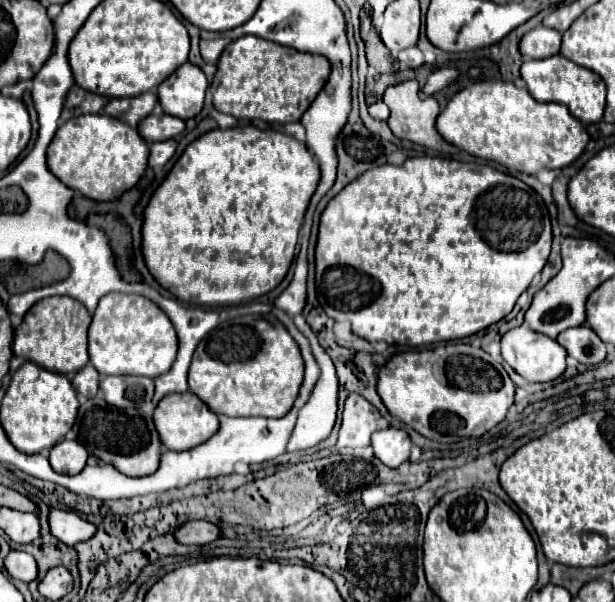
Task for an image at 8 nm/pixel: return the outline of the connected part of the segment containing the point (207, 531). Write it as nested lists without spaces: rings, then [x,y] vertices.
[[[185,521],[173,531],[173,537],[181,545],[205,545],[219,537],[219,529],[209,521]]]

